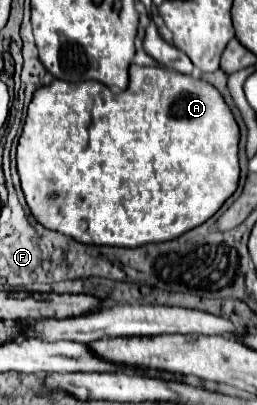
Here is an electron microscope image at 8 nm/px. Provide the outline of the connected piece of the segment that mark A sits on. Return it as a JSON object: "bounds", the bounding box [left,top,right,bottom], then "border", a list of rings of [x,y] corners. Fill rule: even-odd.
{"bounds":[16,66,240,248],"border":[[[130,66],[130,82],[128,88],[114,94],[108,86],[102,82],[64,82],[64,80],[52,80],[52,84],[42,86],[34,92],[32,102],[28,104],[26,122],[18,140],[16,150],[16,164],[18,164],[18,176],[22,184],[24,198],[30,206],[32,216],[48,230],[56,230],[64,236],[70,236],[82,244],[96,244],[96,246],[124,246],[124,248],[138,248],[142,244],[150,242],[166,242],[174,240],[180,234],[200,226],[206,222],[212,214],[218,212],[218,208],[234,194],[238,188],[238,140],[240,130],[238,124],[226,106],[222,94],[210,86],[208,82],[200,78],[192,78],[186,74],[178,74],[174,70],[162,68],[162,66]]]}

